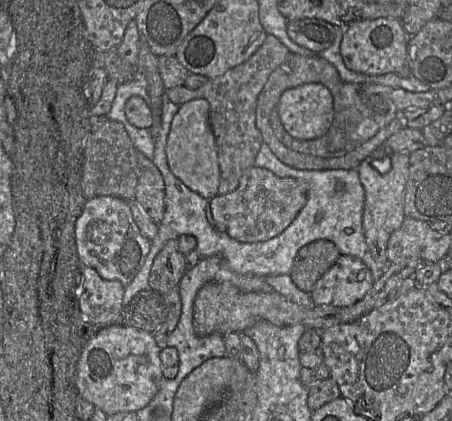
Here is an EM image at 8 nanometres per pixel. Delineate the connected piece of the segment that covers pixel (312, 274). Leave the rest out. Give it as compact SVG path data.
M314 240L299 249L289 276L300 290L310 293L316 282L340 255L339 249L332 241Z

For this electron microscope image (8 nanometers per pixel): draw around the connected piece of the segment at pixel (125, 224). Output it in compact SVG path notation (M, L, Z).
M110 195L86 201L75 223L75 242L84 266L95 269L103 279L119 281L124 286L139 273L150 250L150 241L140 233L128 202Z

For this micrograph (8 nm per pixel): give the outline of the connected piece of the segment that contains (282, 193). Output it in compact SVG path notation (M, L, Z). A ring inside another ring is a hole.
M252 166L242 174L238 187L209 199L215 228L239 242L259 242L280 234L308 200L308 185L299 179L278 177L270 170Z

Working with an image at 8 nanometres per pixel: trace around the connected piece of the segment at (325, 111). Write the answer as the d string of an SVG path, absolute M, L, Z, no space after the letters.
M320 83L286 90L277 104L285 130L296 139L312 140L327 133L334 118L333 97Z

